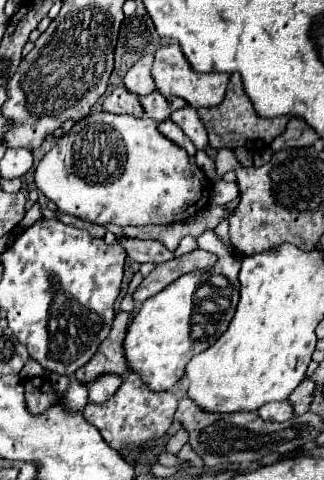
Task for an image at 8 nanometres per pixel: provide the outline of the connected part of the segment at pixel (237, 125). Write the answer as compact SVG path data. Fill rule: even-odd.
M233 73L229 77L229 85L227 85L227 93L225 93L225 101L217 107L211 109L199 109L199 117L205 123L205 129L209 133L209 145L215 149L221 147L239 147L239 145L247 145L247 143L263 143L269 145L277 135L281 135L285 131L285 125L289 121L289 117L275 117L275 119L263 119L255 113L249 97L245 95L243 87L241 87L241 75Z

